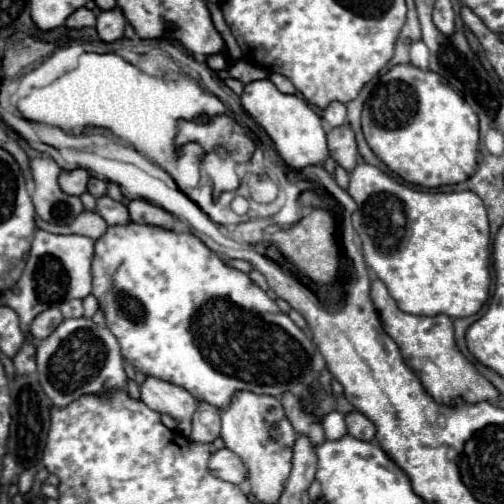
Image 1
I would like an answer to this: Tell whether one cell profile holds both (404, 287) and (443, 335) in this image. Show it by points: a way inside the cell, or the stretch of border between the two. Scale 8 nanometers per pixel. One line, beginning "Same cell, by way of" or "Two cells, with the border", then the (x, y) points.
Two cells, with the border (377, 279), (380, 279), (387, 286), (389, 295), (393, 297), (401, 311), (421, 317), (447, 315), (447, 317), (453, 320)

